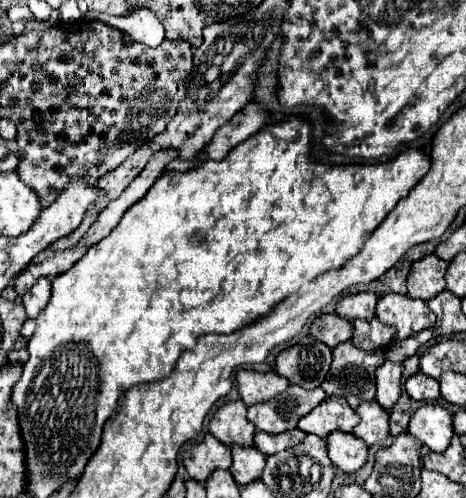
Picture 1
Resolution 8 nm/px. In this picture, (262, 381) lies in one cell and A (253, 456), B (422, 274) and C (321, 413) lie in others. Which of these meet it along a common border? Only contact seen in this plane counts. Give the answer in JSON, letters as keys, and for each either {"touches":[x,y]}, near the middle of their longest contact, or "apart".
{"A":"apart","B":"apart","C":"apart"}

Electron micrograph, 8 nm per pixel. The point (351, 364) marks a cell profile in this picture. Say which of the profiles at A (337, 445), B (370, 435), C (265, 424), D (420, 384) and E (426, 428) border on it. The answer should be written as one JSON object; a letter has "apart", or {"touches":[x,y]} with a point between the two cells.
{"A":"apart","B":{"touches":[364,401]},"C":{"touches":[323,390]},"D":"apart","E":"apart"}

